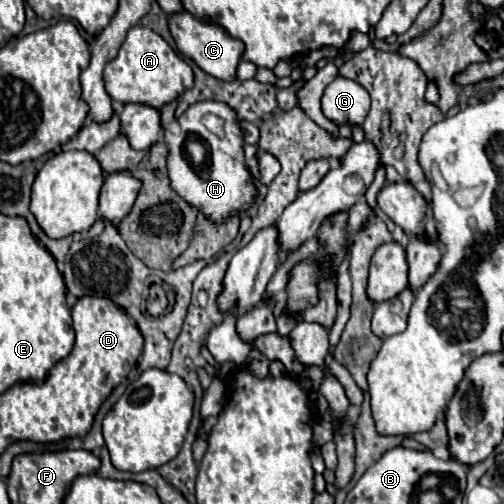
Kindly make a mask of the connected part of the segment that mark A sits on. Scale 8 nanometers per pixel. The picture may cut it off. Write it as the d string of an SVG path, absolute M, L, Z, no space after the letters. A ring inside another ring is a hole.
M132 27L116 55L104 67L104 87L106 93L120 103L142 103L154 109L160 109L166 103L172 103L188 87L192 87L194 75L190 65L174 53L174 49L148 27Z

